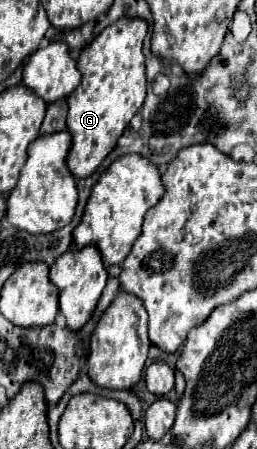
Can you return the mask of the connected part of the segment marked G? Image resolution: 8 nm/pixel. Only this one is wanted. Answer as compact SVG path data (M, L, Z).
M124 18L100 32L78 58L82 82L68 96L66 128L72 136L68 168L78 178L88 178L114 150L124 128L140 110L146 98L146 72L142 44L148 34L148 22L140 18Z

